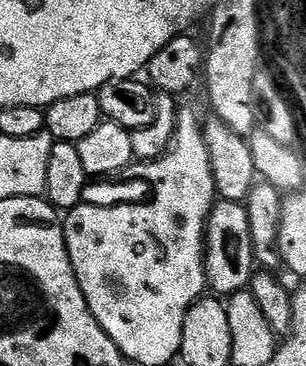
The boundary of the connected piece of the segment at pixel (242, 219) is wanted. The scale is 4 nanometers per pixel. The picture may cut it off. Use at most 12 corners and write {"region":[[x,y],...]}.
{"region":[[218,200],[207,222],[205,275],[217,295],[244,293],[257,268],[251,219]]}

